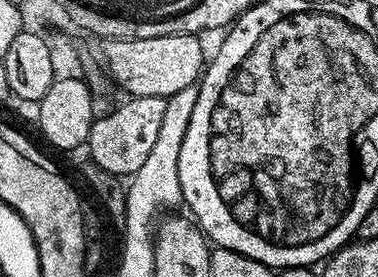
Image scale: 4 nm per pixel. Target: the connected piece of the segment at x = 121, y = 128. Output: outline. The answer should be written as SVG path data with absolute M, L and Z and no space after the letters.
M128 96L112 113L96 116L87 136L91 160L97 167L118 177L130 177L145 163L165 116L166 97Z

